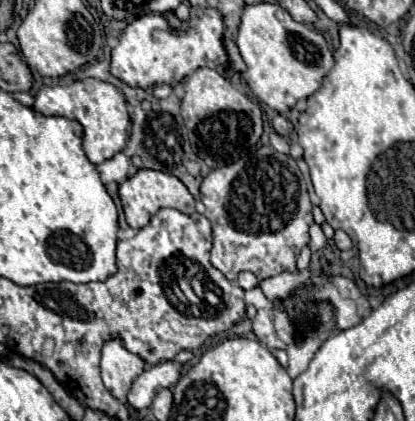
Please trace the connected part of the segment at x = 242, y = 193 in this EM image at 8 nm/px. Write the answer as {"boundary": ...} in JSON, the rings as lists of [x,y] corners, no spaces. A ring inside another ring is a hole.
{"boundary":[[[261,146],[249,162],[235,162],[217,170],[211,170],[201,184],[201,202],[205,204],[205,216],[213,226],[213,248],[211,248],[211,264],[225,274],[227,280],[235,280],[239,272],[253,272],[259,282],[273,278],[283,272],[297,274],[297,256],[301,248],[309,242],[309,224],[311,216],[311,200],[307,194],[307,186],[303,180],[297,162],[291,156],[275,152],[271,146]]]}

